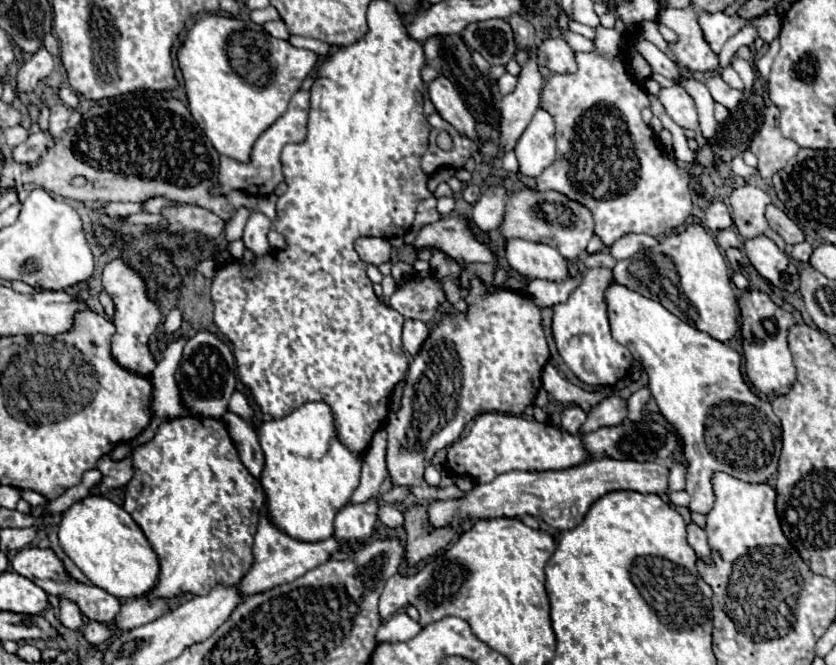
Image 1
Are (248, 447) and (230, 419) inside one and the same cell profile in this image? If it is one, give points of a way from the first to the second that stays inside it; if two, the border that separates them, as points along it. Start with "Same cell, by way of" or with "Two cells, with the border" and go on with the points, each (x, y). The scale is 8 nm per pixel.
Same cell, by way of (244, 432)

